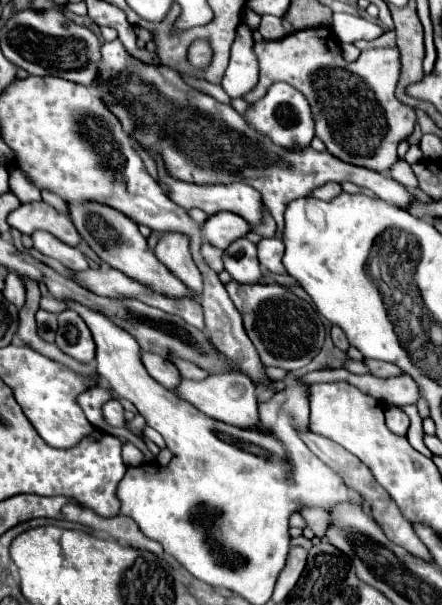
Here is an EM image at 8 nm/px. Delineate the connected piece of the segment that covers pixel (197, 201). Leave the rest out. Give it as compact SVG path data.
M153 155L155 163L157 163L157 169L159 169L159 179L163 185L167 185L171 189L169 197L185 207L185 209L191 209L191 207L199 207L203 209L207 215L213 215L217 211L231 211L231 213L237 213L241 215L245 221L249 221L251 225L259 225L261 219L263 219L263 199L261 199L261 193L245 183L231 183L231 185L191 185L191 183L183 183L183 181L177 181L173 177L169 177L165 173L165 167L163 167L163 161L159 155Z

